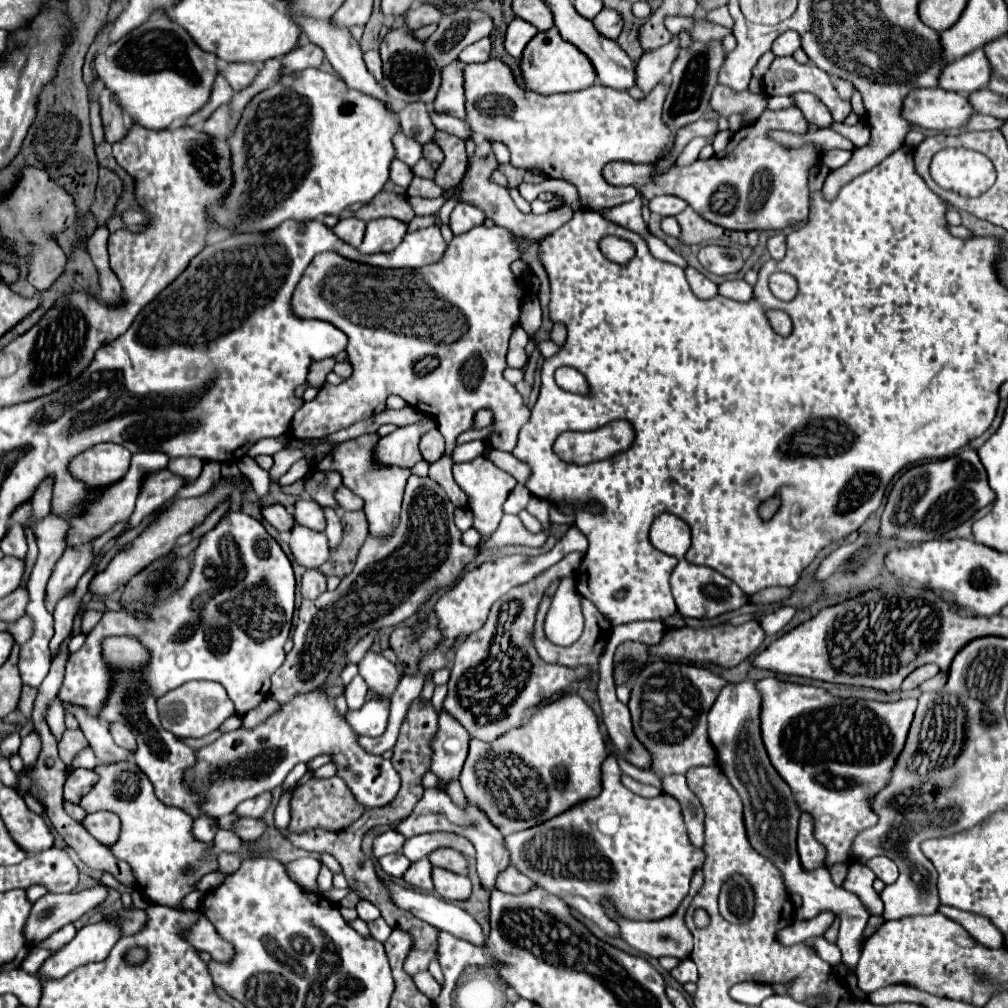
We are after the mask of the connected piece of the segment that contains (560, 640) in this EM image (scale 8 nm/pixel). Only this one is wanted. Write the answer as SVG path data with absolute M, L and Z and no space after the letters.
M562 578L560 586L552 598L552 606L546 614L544 632L546 638L554 644L574 644L584 628L584 616L582 616L582 596L574 588L572 578Z

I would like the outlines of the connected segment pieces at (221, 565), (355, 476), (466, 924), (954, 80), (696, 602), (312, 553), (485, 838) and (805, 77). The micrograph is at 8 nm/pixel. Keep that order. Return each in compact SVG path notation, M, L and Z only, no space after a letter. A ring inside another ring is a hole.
M232 512L226 514L214 530L202 536L192 560L192 574L182 590L168 602L158 604L154 610L132 604L122 612L106 612L102 616L84 646L68 658L64 682L58 692L62 702L78 704L92 712L102 708L110 688L110 672L102 660L100 642L112 634L136 636L152 652L148 684L156 696L164 696L168 690L190 680L212 680L226 688L240 716L256 708L268 696L270 676L284 662L284 642L292 626L296 580L288 556L256 518ZM256 588L266 588L266 620L262 614L252 614L252 608L246 608ZM136 610L148 612L152 620L136 620L132 616Z
M378 434L360 436L356 440L342 442L332 456L324 458L316 468L318 470L338 470L344 478L344 486L350 488L356 496L364 500L364 512L368 520L370 536L378 540L386 540L394 534L394 528L398 528L398 516L400 516L400 504L402 504L402 492L404 484L410 476L410 470L406 468L378 468L372 460L374 444L378 442Z
M384 882L392 894L392 900L402 910L412 912L416 918L444 930L456 938L468 940L472 944L484 944L484 934L480 924L462 908L446 902L428 892L412 892L412 888L398 886L394 882Z
M974 50L950 64L944 66L938 86L962 86L954 92L970 94L974 90L980 90L990 80L990 64L982 50Z
M680 560L678 566L674 568L670 576L670 588L676 608L684 618L714 618L728 610L736 610L748 602L748 596L732 580L728 580L726 576L708 566L688 564L686 560Z
M294 524L294 528L290 530L288 546L290 546L290 552L296 558L296 562L304 568L318 568L330 556L326 534L314 532L314 530L298 526L298 524Z
M428 788L424 790L422 800L416 804L414 812L404 818L402 822L398 822L394 828L398 828L398 832L402 832L402 836L416 836L416 834L426 834L426 832L454 832L460 834L464 838L468 838L474 848L476 848L476 870L478 870L478 878L482 882L482 886L486 890L494 890L496 888L496 876L508 866L508 850L504 848L504 836L498 832L498 828L494 828L490 824L490 820L474 806L468 806L466 810L460 810L452 804L450 796L438 788Z
M792 56L774 58L763 77L763 84L768 96L792 95L800 91L818 96L835 122L844 122L852 112L851 103L840 100L826 72L814 64L798 64Z

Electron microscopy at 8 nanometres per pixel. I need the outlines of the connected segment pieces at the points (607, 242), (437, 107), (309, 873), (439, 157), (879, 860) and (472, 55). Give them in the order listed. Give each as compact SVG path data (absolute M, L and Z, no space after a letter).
M606 236L600 242L600 250L602 250L606 258L618 264L624 264L634 256L634 246L630 242L626 242L626 240L616 238L616 236Z
M458 60L442 70L442 88L438 90L438 96L434 100L434 112L464 120L464 86Z
M308 856L308 858L296 860L294 864L288 864L286 872L288 872L288 876L292 880L300 882L304 888L308 888L312 892L318 892L318 888L316 888L316 876L318 876L320 868L322 868L320 860L314 858L314 856Z
M430 142L430 144L424 144L422 146L422 154L424 154L424 158L426 160L430 160L430 162L436 162L436 164L440 164L442 160L444 160L444 154L442 154L442 150L434 144L434 142Z
M874 856L866 862L866 866L876 874L876 878L880 878L884 884L892 884L898 878L898 868L896 864L886 858L886 856Z
M482 38L482 40L466 46L460 52L458 60L460 62L466 62L466 64L468 62L486 62L488 60L488 54L490 54L490 38Z

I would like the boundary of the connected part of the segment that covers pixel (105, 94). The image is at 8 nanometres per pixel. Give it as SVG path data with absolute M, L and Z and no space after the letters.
M100 88L98 102L100 102L100 114L102 114L102 124L104 124L106 140L110 144L116 144L118 140L122 140L126 136L122 110L118 108L118 104L114 102L114 96L106 88Z

